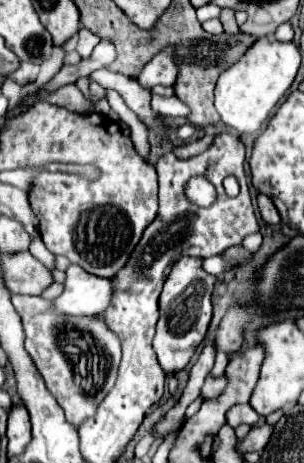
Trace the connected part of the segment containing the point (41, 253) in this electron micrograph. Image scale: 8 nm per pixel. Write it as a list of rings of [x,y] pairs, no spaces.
[[[35,236],[35,240],[33,240],[31,246],[29,246],[29,252],[31,252],[41,264],[45,264],[49,270],[53,270],[53,254],[45,248],[41,236]]]

